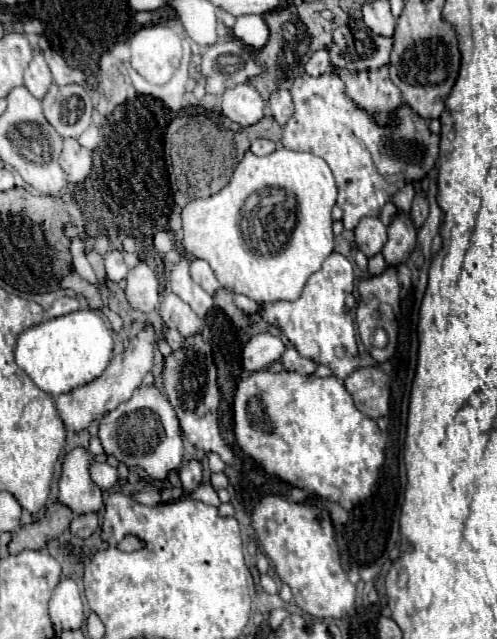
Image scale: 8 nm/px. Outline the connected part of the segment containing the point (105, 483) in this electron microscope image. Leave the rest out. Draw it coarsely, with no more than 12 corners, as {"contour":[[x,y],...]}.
{"contour":[[91,466],[91,476],[101,490],[113,488],[119,472],[113,466]]}

